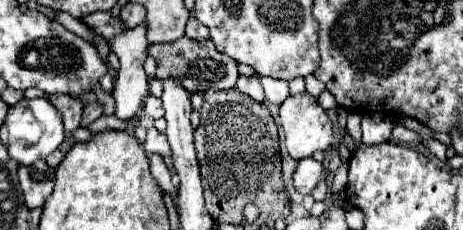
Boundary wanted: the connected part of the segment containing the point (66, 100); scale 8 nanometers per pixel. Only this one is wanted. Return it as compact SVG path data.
M45 95L45 99L49 99L59 109L59 113L63 115L65 133L75 131L81 125L81 115L83 115L85 103L79 97L71 97L71 95Z

